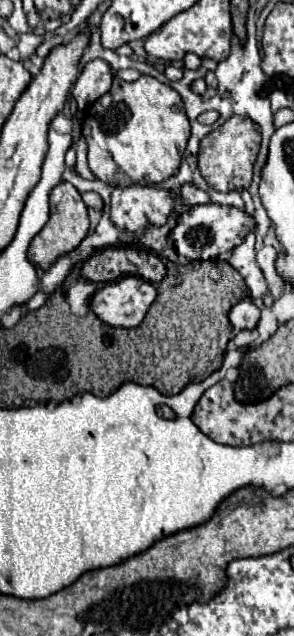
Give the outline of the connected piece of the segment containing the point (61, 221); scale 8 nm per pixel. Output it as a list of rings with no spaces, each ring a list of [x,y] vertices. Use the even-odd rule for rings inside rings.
[[[60,182],[56,188],[52,188],[50,192],[50,220],[46,222],[46,226],[34,236],[28,256],[32,260],[32,264],[36,264],[38,268],[48,268],[56,258],[68,254],[70,250],[74,250],[88,234],[88,212],[86,212],[86,204],[80,196],[80,192],[70,184],[70,182]]]

